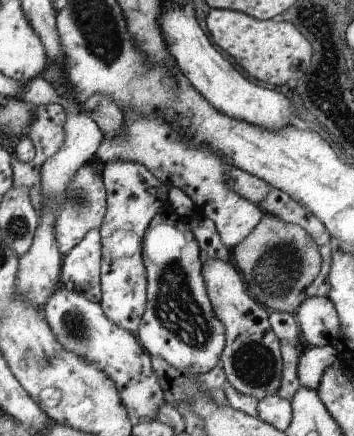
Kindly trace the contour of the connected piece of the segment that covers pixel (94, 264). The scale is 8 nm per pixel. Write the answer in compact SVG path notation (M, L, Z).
M99 230L91 231L81 244L66 254L61 267L62 286L100 303L102 242Z

